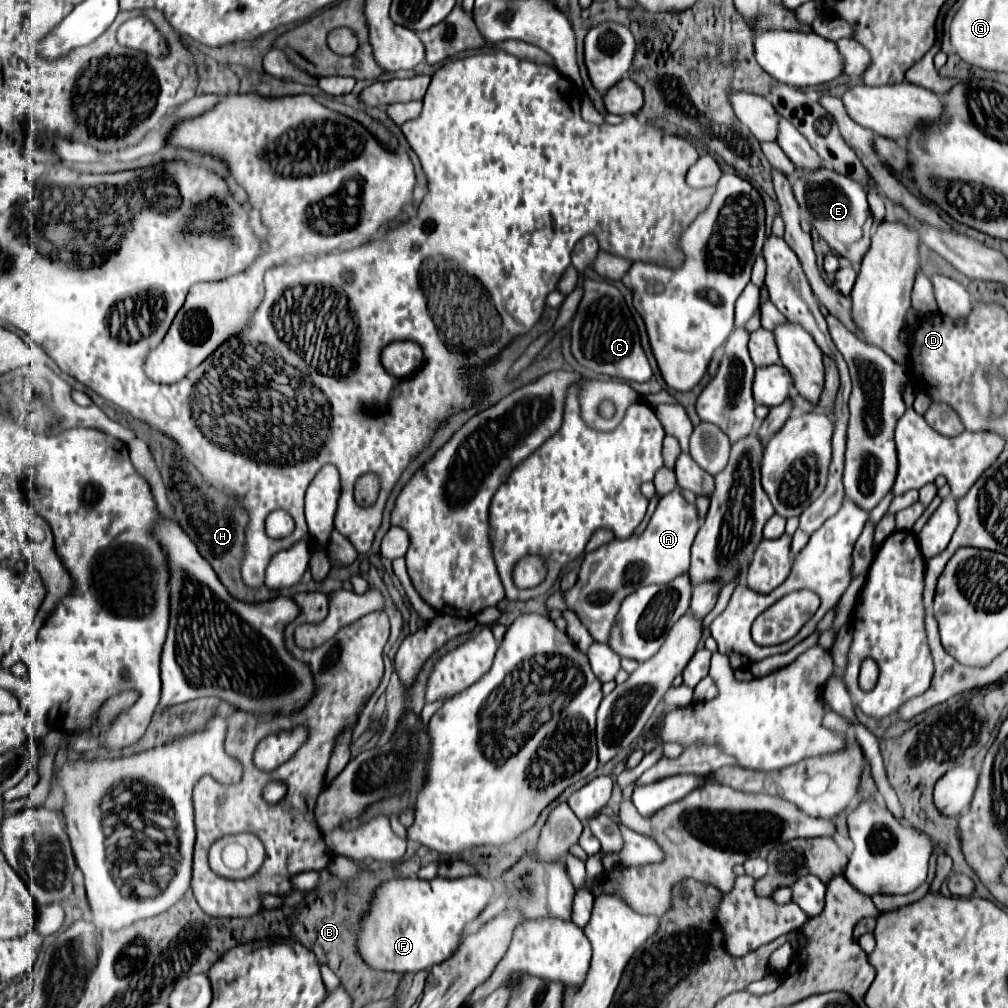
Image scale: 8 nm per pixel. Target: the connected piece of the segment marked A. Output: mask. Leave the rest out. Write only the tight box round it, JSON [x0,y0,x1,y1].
[564,488,696,642]

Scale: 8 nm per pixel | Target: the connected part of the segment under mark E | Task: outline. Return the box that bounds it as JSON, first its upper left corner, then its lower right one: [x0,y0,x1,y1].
[792,166,872,268]

